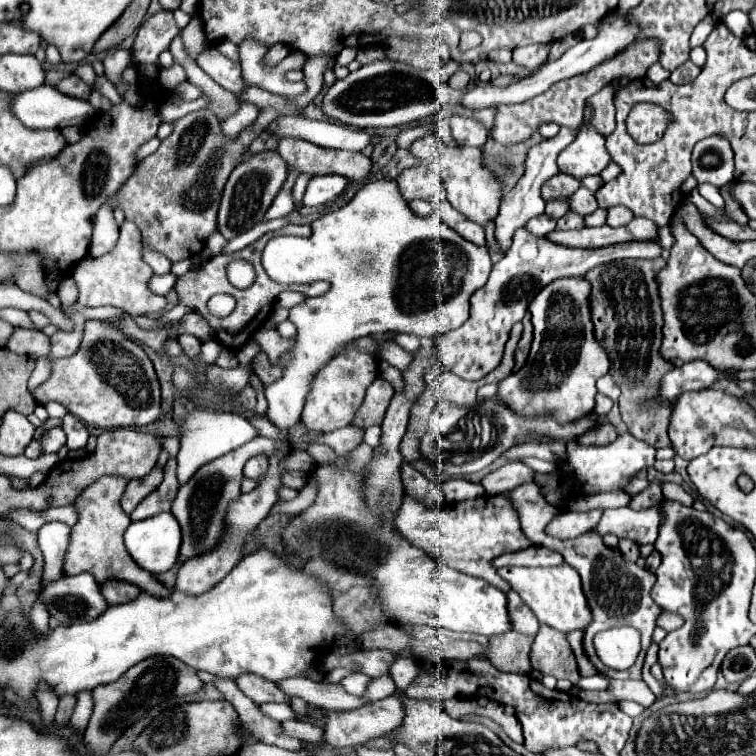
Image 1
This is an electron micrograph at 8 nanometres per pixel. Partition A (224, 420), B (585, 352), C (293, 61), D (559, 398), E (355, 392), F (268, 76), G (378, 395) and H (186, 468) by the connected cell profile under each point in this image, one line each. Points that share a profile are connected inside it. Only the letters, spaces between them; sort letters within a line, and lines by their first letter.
A H
B D
C F
E
G

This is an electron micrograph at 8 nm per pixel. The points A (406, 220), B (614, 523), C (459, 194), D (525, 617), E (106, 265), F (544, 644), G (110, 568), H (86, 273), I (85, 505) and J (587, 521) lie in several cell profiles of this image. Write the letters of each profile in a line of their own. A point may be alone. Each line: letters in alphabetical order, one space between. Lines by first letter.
A
B
C
D
E H
F
G I
J

